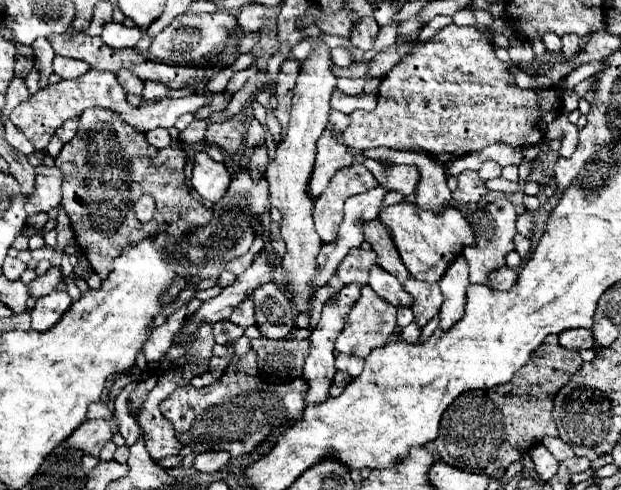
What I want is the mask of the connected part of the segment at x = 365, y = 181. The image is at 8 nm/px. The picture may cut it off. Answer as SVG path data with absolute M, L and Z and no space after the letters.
M354 164L336 172L326 191L314 203L314 229L324 243L336 237L342 223L344 201L352 195L366 193L370 187L376 187L378 181L363 164Z

